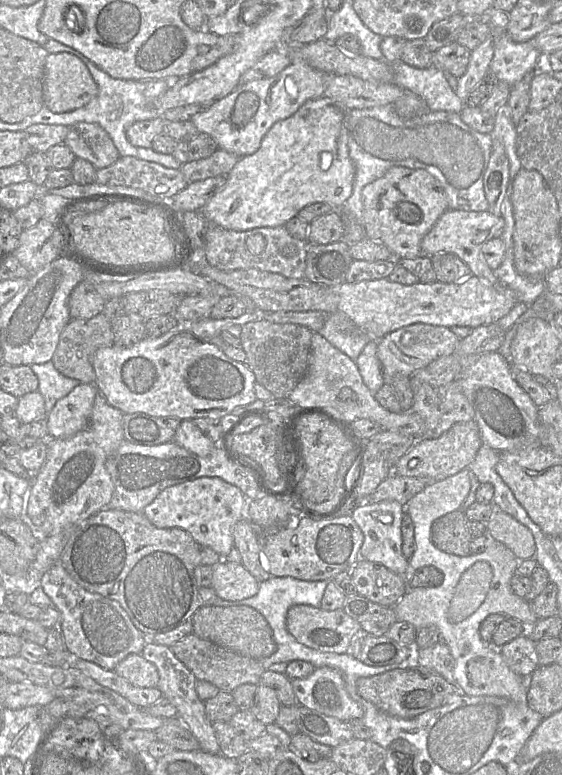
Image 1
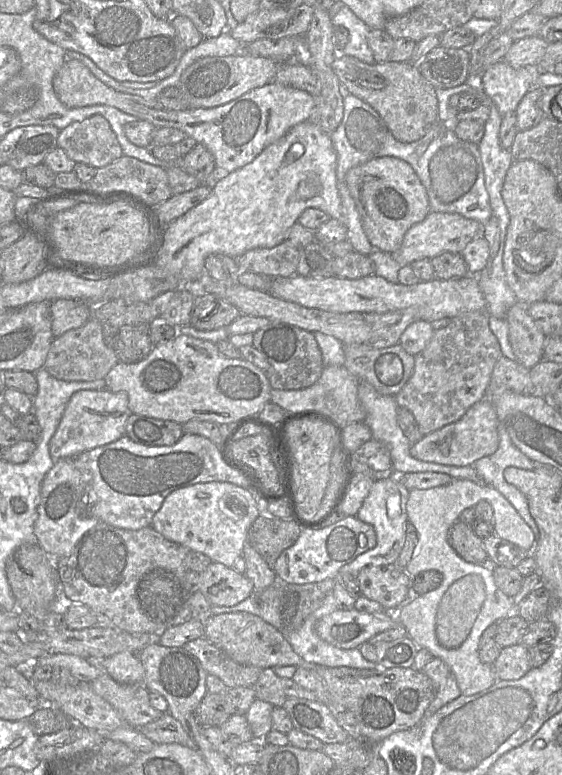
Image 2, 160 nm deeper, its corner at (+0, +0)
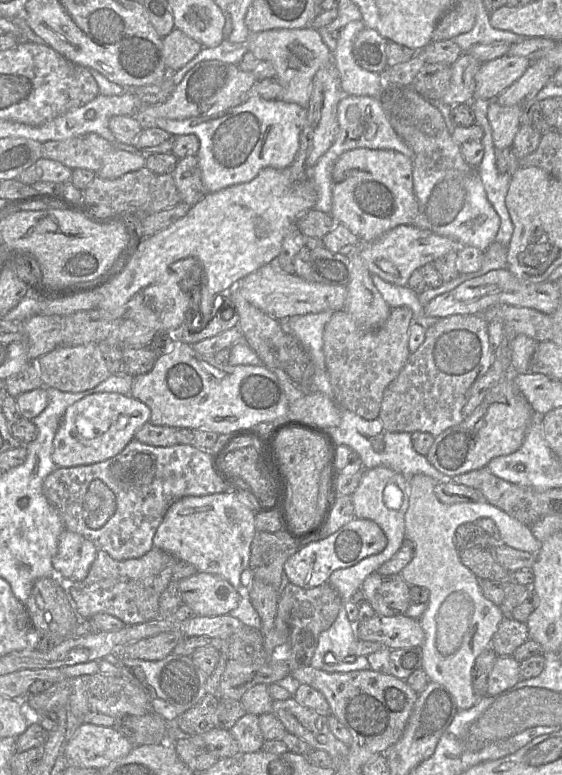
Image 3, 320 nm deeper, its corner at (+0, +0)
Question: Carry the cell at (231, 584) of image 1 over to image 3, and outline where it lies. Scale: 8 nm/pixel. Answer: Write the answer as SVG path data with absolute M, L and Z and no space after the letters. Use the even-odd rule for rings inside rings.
M197 572L196 574L178 581L182 604L187 605L195 616L215 617L229 614L240 601L239 590L220 576Z

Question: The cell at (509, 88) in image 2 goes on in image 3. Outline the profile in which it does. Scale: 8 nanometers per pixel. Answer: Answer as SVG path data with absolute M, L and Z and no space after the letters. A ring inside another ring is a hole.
M491 100L487 108L495 148L501 150L512 147L520 127L522 105L502 106L496 100Z

